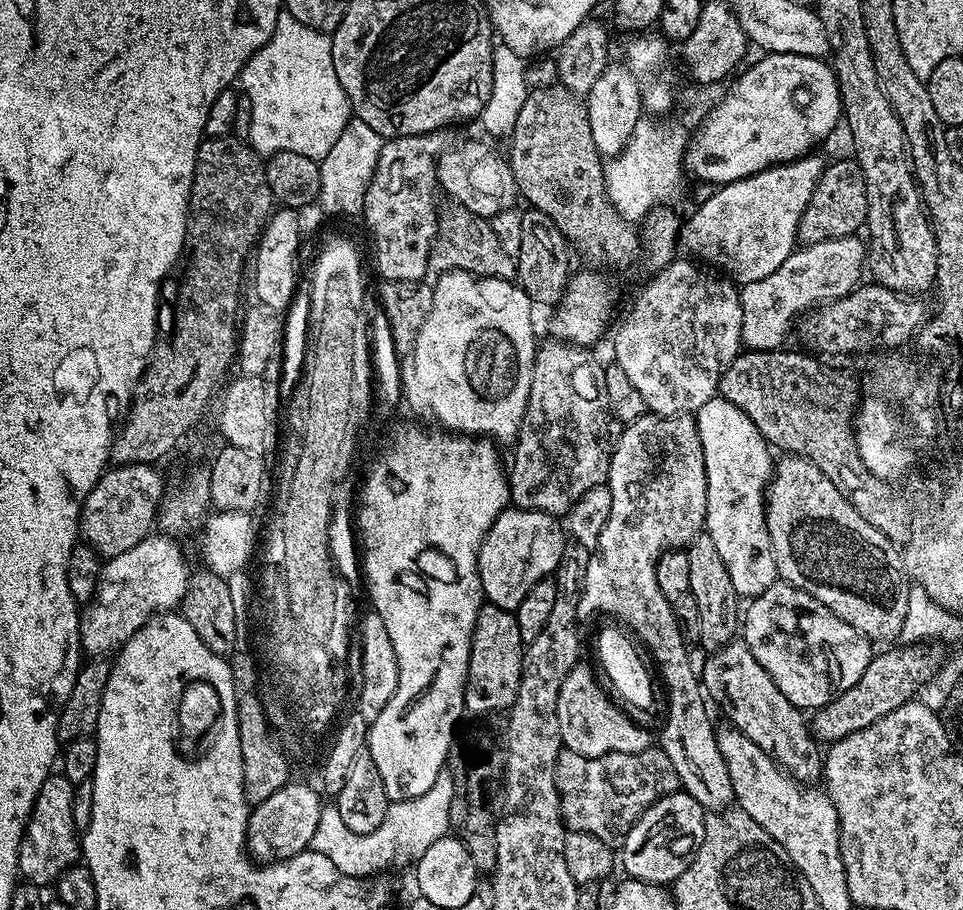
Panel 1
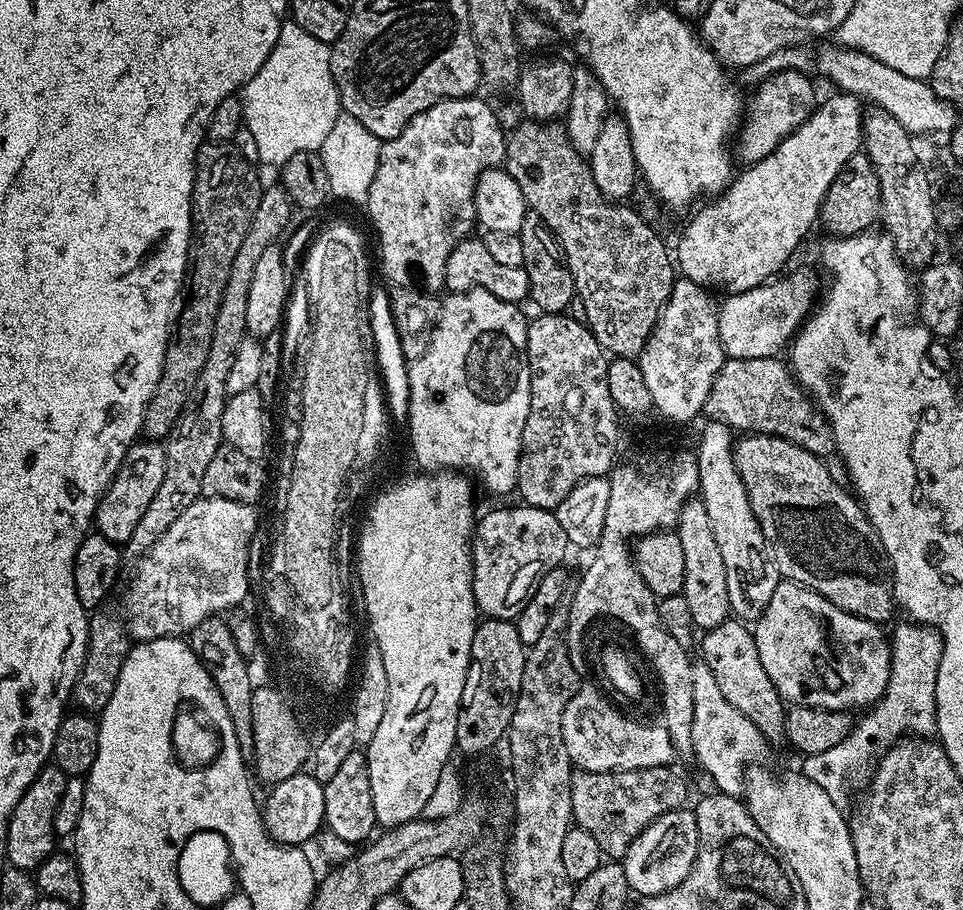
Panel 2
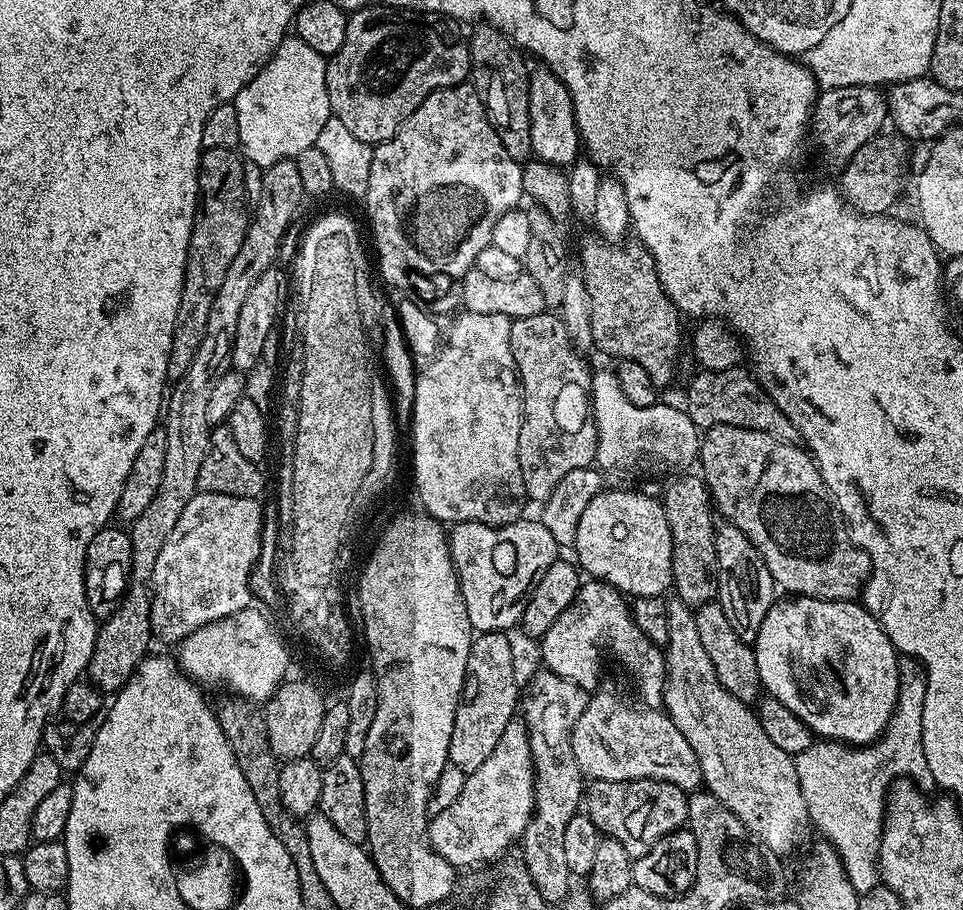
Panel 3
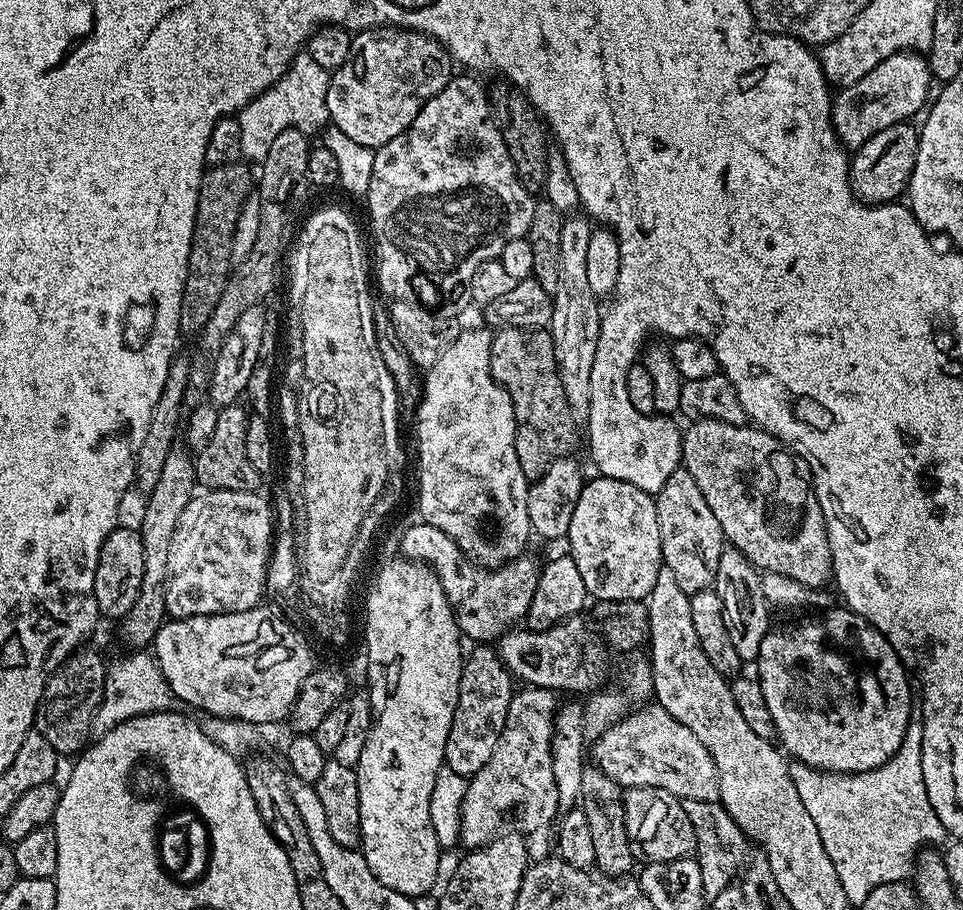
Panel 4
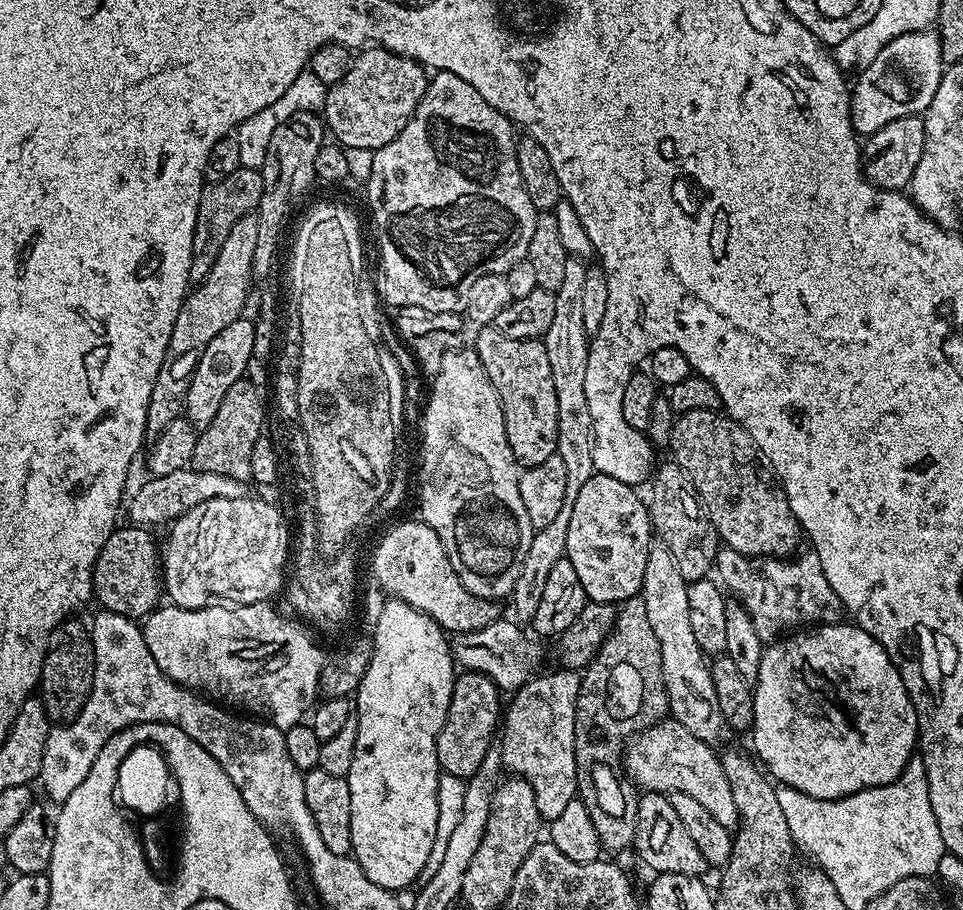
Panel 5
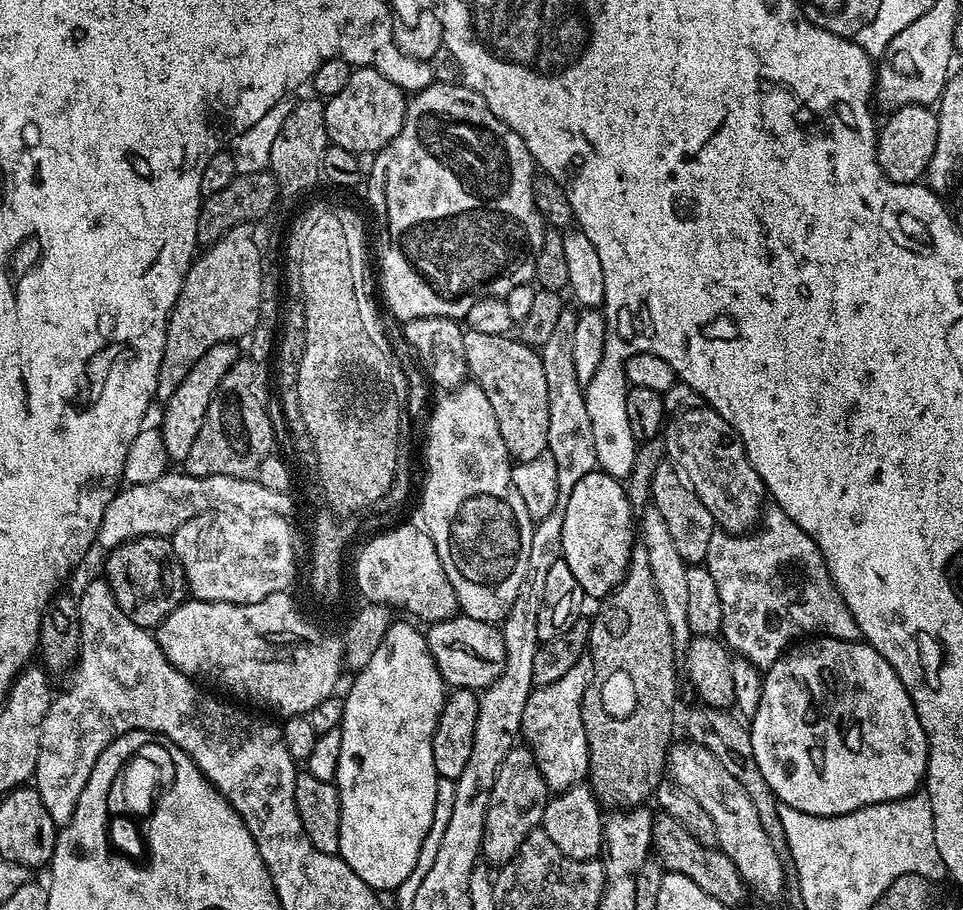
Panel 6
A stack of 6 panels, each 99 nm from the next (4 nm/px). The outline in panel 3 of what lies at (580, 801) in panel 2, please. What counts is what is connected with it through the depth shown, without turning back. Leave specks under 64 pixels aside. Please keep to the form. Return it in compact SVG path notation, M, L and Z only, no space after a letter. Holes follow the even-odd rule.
M594 780L586 788L586 815L605 837L622 842L622 850L633 858L644 856L662 838L681 831L688 822L689 793L665 780Z

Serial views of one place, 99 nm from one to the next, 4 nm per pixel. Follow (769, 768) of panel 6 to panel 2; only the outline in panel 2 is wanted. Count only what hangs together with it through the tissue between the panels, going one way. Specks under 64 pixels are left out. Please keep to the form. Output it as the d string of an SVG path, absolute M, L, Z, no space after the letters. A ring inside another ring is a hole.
M781 579L780 585L774 590L774 594L770 594L770 602L766 602L766 610L762 610L759 620L755 621L754 635L758 646L758 658L762 662L762 670L766 670L766 674L770 674L770 682L774 682L774 686L779 690L781 697L789 705L801 704L811 708L825 708L831 712L842 712L845 710L857 710L856 708L860 708L859 710L867 709L884 695L888 679L892 673L892 649L889 637L880 628L883 627L877 621L858 618L854 614L834 606L834 602L822 598L822 594L818 594L801 584L796 584L792 580Z

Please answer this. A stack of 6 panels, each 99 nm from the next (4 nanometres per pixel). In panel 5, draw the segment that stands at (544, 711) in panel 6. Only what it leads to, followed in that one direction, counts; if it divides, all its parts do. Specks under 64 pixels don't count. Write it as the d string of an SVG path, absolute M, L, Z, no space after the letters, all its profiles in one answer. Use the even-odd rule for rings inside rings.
M555 670L556 672L548 672L543 674L537 674L532 677L528 683L523 684L520 688L516 689L512 700L507 701L506 711L502 716L502 733L498 738L498 747L500 750L500 757L504 763L504 768L507 769L513 777L530 782L530 786L534 790L534 802L538 802L538 810L540 811L540 819L544 822L550 822L554 818L558 818L558 814L562 814L562 809L565 806L570 806L572 800L577 799L578 793L576 790L576 759L574 758L574 710L576 709L576 699L580 693L580 678L581 673L576 670Z

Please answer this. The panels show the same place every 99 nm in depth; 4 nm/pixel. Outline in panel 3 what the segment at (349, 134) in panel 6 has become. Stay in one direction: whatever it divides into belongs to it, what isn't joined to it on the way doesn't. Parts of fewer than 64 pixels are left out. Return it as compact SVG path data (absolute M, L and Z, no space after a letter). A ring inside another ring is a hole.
M374 2L369 8L355 9L348 17L346 38L336 55L328 60L326 90L330 94L332 115L362 142L375 146L389 140L401 122L432 92L453 88L470 76L470 48L452 33L453 25L444 18L432 18L429 24L412 24L413 13L399 8L385 8Z

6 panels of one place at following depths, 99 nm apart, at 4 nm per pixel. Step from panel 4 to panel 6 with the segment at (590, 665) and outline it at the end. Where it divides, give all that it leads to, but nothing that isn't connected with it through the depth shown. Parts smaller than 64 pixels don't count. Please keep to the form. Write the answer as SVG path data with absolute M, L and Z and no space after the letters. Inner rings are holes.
M457 614L431 625L426 635L430 654L449 689L483 690L489 688L502 674L506 662L506 646L504 633L497 625Z

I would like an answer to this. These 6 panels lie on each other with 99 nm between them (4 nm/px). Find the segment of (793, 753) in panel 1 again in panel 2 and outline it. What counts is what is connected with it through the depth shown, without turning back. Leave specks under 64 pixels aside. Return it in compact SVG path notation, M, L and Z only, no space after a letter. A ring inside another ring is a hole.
M729 618L718 626L707 629L699 641L699 648L704 655L701 656L702 662L707 665L710 674L714 674L714 682L718 682L726 702L742 710L742 714L746 714L746 718L750 718L750 722L758 726L765 740L783 741L786 704L774 682L770 682L770 674L762 670L753 629L739 618Z

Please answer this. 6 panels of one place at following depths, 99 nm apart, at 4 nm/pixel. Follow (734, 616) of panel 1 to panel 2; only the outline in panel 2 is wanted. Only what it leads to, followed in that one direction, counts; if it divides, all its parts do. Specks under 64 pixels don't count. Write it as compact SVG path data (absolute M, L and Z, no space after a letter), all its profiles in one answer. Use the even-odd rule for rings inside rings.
M693 498L682 506L679 518L676 519L674 531L678 534L678 542L682 542L682 551L686 561L686 578L682 595L690 605L690 618L694 618L697 629L707 630L718 626L729 619L732 607L730 606L730 590L726 590L726 562L722 562L722 550L718 550L718 542L714 539L714 526L710 526L710 514L706 514L703 500Z

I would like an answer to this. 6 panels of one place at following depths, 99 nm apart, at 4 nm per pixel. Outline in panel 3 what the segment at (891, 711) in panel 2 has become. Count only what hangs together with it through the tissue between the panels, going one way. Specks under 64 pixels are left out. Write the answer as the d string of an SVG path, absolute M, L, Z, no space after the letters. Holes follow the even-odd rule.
M911 658L901 659L898 702L886 730L874 743L849 746L838 740L821 739L794 758L798 770L798 786L802 786L802 798L808 807L808 819L824 835L821 837L840 855L846 878L850 878L850 886L854 886L858 894L881 883L880 839L884 833L884 801L888 798L889 788L896 781L905 778L913 782L928 782L932 779L922 750L922 710L926 706L927 681L923 664Z

